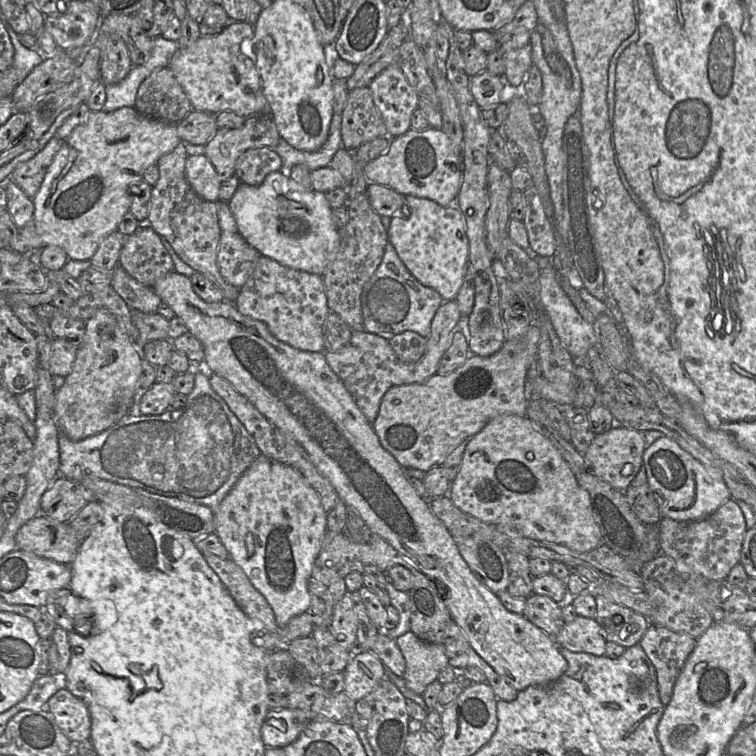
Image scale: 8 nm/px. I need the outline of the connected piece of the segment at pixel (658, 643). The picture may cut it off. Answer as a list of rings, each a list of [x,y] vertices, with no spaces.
[[[649,624],[639,642],[655,667],[659,697],[665,707],[672,698],[677,677],[693,651],[696,640],[687,633]]]

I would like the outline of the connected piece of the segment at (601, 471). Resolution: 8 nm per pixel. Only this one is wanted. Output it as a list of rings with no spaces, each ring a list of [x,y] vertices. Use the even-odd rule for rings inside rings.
[[[615,425],[609,431],[595,435],[583,456],[597,477],[619,491],[625,491],[643,466],[643,455],[646,448],[642,431]]]

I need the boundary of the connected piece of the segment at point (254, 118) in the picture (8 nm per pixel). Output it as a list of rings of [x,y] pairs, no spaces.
[[[258,113],[246,117],[238,129],[218,128],[205,145],[205,155],[223,183],[235,174],[236,161],[242,153],[251,148],[275,147],[279,140],[271,113]]]

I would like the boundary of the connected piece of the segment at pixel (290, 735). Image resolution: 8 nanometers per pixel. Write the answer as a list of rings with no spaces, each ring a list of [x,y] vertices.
[[[299,709],[269,710],[261,727],[266,748],[283,748],[300,736],[310,720]]]

